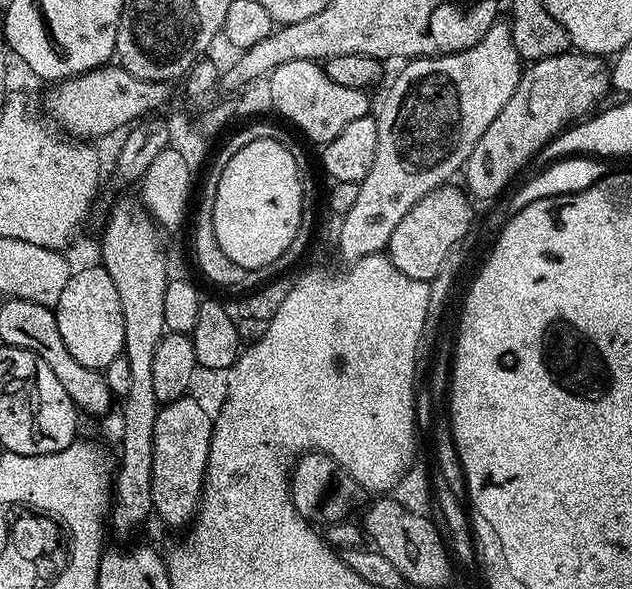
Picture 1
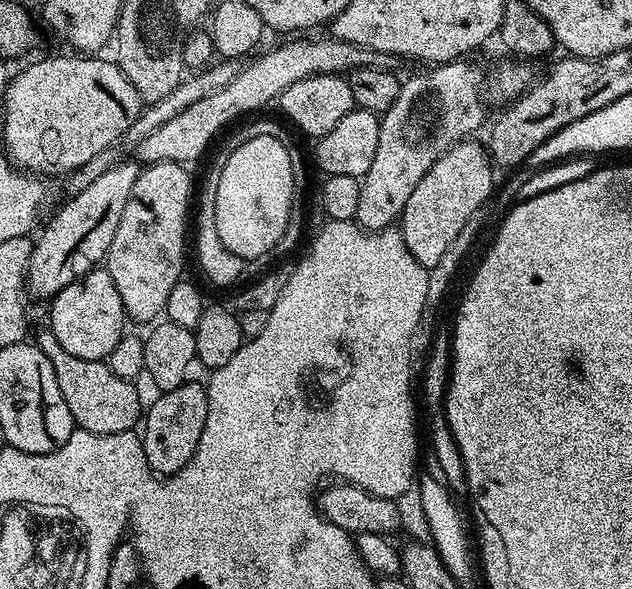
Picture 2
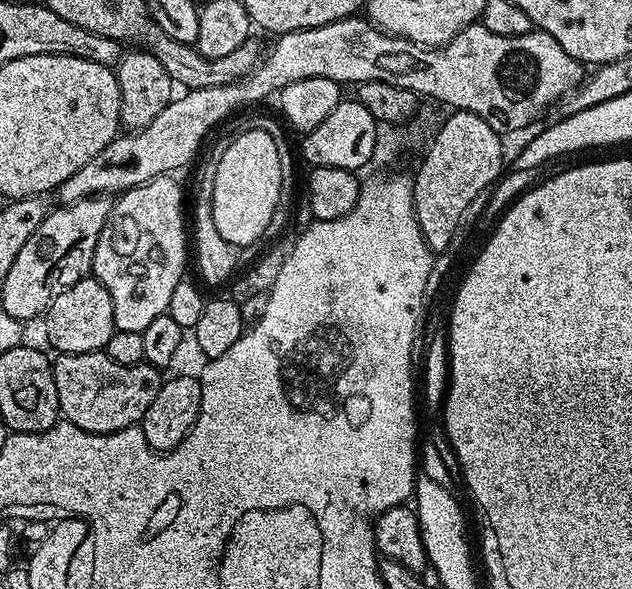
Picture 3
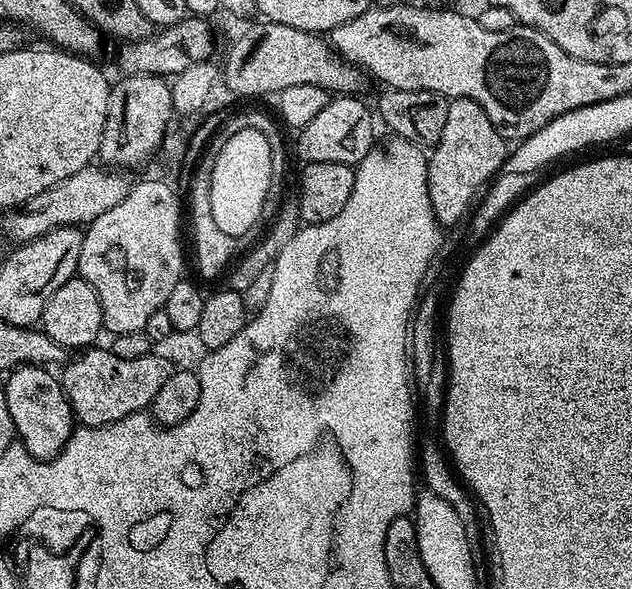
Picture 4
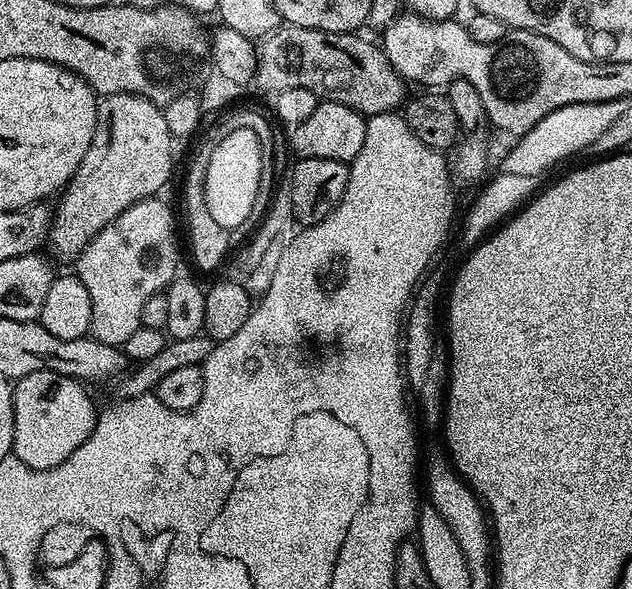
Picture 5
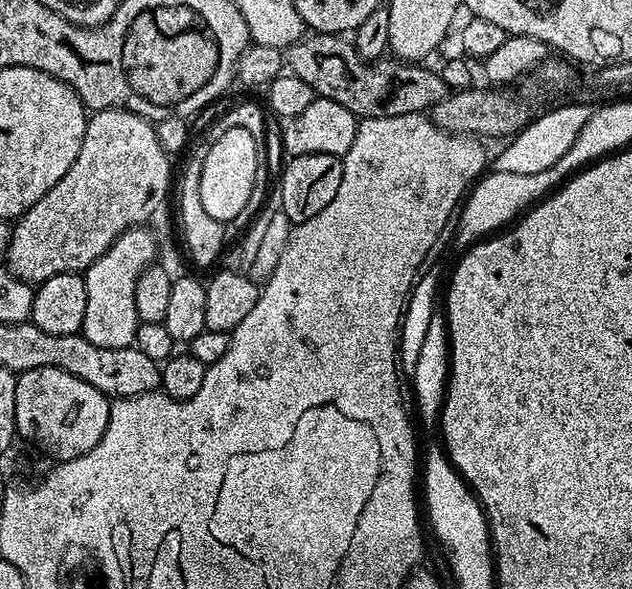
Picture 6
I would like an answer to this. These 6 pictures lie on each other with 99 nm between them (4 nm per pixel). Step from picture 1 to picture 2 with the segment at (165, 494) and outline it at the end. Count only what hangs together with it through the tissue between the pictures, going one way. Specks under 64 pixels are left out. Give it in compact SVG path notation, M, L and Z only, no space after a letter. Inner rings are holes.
M187 383L174 386L174 390L160 392L152 405L147 405L142 416L142 439L144 441L144 457L153 472L161 477L172 476L194 454L198 446L198 438L202 438L202 426L206 426L206 410L208 409L208 390L203 383Z

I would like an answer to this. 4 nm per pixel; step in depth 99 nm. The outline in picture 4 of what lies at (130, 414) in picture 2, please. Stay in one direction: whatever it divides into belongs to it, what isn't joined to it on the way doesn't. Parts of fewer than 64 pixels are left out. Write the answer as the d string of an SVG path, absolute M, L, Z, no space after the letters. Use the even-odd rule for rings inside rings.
M92 346L87 350L81 351L80 356L69 359L63 365L62 383L64 393L72 407L73 417L85 428L101 428L110 422L118 422L135 412L143 412L151 409L154 398L158 398L158 390L170 379L170 374L174 370L173 364L166 358L158 357L153 351L147 352L142 358L118 358L107 347Z

